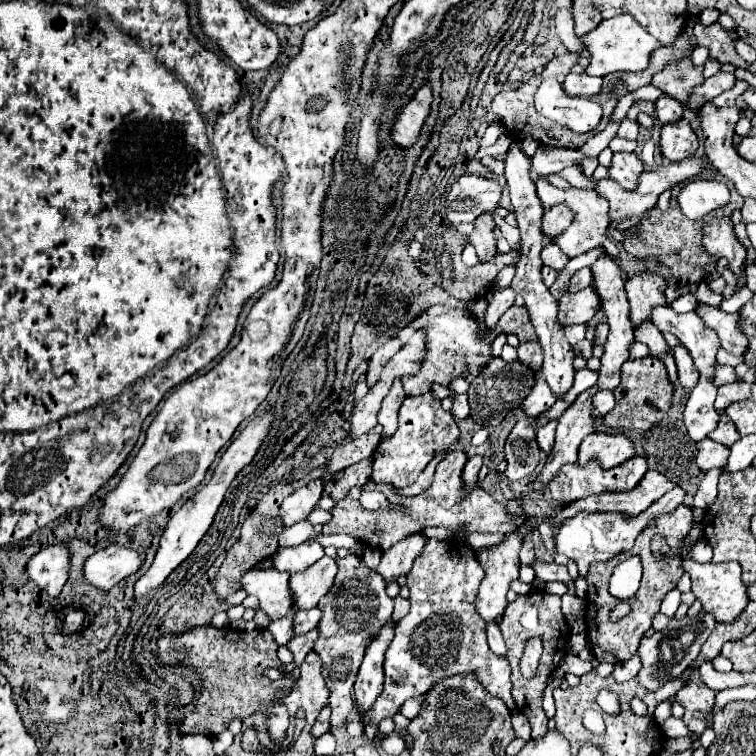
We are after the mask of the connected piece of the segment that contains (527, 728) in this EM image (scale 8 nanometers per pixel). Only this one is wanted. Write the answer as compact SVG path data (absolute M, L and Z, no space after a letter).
M515 712L512 715L511 721L516 737L526 742L529 741L531 739L531 726L527 717L521 712Z

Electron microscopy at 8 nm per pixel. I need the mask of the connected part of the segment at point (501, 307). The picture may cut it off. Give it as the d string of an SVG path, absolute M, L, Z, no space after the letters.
M493 288L491 292L487 292L487 296L489 296L489 310L485 316L485 326L489 330L495 330L503 312L513 306L515 292L511 288Z

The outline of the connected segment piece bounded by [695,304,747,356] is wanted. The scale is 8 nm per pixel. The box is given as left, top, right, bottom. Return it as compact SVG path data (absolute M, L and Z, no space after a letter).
M699 304L695 308L695 312L705 322L707 328L717 332L723 350L727 350L731 354L739 354L739 356L743 354L743 350L747 348L747 338L737 328L737 314L727 314L723 310L719 310L715 306L707 306L707 304Z

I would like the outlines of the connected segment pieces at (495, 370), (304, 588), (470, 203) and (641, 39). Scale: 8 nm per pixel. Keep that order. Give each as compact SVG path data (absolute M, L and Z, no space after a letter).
M491 356L489 364L481 368L481 372L471 378L469 386L469 406L471 406L471 418L481 426L497 426L501 420L515 408L521 406L521 402L529 396L529 392L535 386L535 370L523 362L511 362L507 364L503 358Z
M323 556L305 572L291 574L289 588L293 596L295 610L311 610L319 604L319 600L331 590L331 582L337 574L337 564L333 558Z
M461 176L447 194L445 214L451 224L473 222L483 212L493 212L501 200L501 186L481 176Z
M623 14L623 16L613 16L609 20L603 20L595 30L587 32L585 36L579 38L585 50L591 54L589 66L585 72L589 76L605 76L611 72L627 70L627 72L639 72L647 68L649 64L649 54L661 46L657 38L653 38L633 16Z

